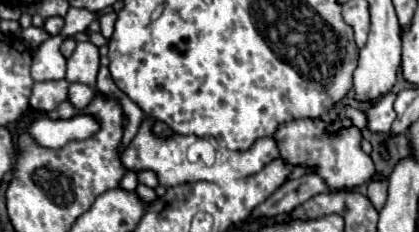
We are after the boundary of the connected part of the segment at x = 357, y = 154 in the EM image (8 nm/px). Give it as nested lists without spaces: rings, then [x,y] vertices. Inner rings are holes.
[[[295,120],[279,126],[273,138],[279,142],[279,154],[283,160],[295,166],[317,168],[317,174],[325,178],[331,190],[353,188],[371,180],[371,176],[375,174],[375,166],[371,158],[361,150],[361,132],[355,126],[351,126],[347,130],[341,130],[337,136],[327,136],[323,130],[323,120]]]

